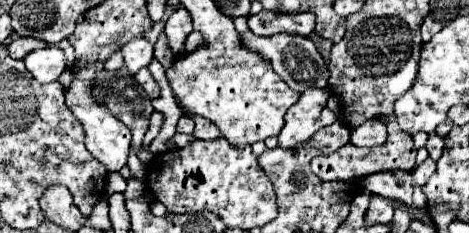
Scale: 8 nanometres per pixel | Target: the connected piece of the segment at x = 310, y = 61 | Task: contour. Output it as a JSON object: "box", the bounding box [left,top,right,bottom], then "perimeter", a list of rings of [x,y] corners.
{"box":[240,30,328,93],"perimeter":[[[247,30],[240,35],[242,44],[253,52],[259,53],[266,61],[272,65],[272,69],[284,79],[284,83],[302,93],[308,91],[312,87],[326,87],[328,85],[328,67],[322,59],[322,55],[318,53],[316,45],[302,35],[294,35],[294,33],[277,33],[270,37],[256,36],[252,31]]]}

